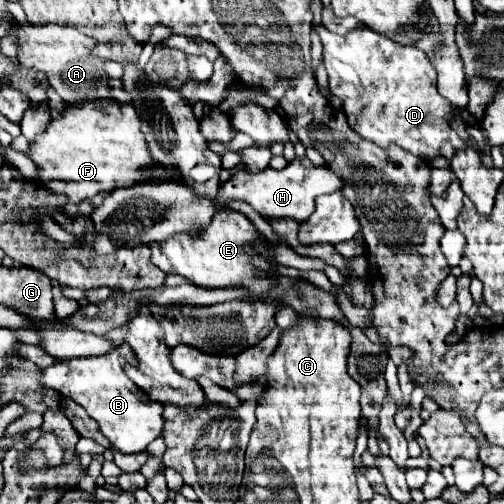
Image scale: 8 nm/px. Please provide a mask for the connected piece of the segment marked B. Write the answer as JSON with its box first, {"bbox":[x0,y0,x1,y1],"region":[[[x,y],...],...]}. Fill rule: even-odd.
{"bbox":[40,349,164,455],"region":[[[120,349],[108,353],[108,355],[102,355],[102,357],[82,357],[82,359],[70,359],[70,361],[56,361],[54,365],[46,367],[42,371],[42,379],[40,383],[42,385],[48,385],[52,387],[54,391],[62,393],[64,397],[70,397],[72,401],[76,401],[80,407],[86,409],[86,413],[98,421],[100,425],[100,431],[106,435],[106,439],[120,451],[120,453],[126,453],[126,455],[132,455],[132,453],[140,453],[148,447],[148,443],[152,443],[154,439],[162,437],[164,435],[164,405],[158,403],[158,401],[152,401],[122,369],[122,355],[120,355]]]}

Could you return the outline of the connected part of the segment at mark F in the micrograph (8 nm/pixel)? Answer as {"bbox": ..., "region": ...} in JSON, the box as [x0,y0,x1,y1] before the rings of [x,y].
{"bbox":[28,99,156,203],"region":[[[90,99],[78,107],[68,107],[62,115],[52,119],[46,133],[30,143],[28,157],[38,163],[38,177],[42,181],[64,181],[66,187],[54,191],[64,193],[74,203],[120,187],[134,187],[146,181],[146,173],[156,169],[156,161],[152,159],[142,133],[140,113],[132,103],[110,99]]]}

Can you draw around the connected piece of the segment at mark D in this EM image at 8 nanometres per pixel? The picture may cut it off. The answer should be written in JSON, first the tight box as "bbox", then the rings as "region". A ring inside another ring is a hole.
{"bbox":[316,25,456,159],"region":[[[322,25],[316,31],[324,45],[330,91],[342,99],[350,127],[384,149],[400,145],[422,159],[440,157],[444,139],[456,137],[450,125],[454,107],[438,93],[436,71],[428,57],[414,47],[400,47],[372,29],[354,29],[344,37],[326,31]]]}

